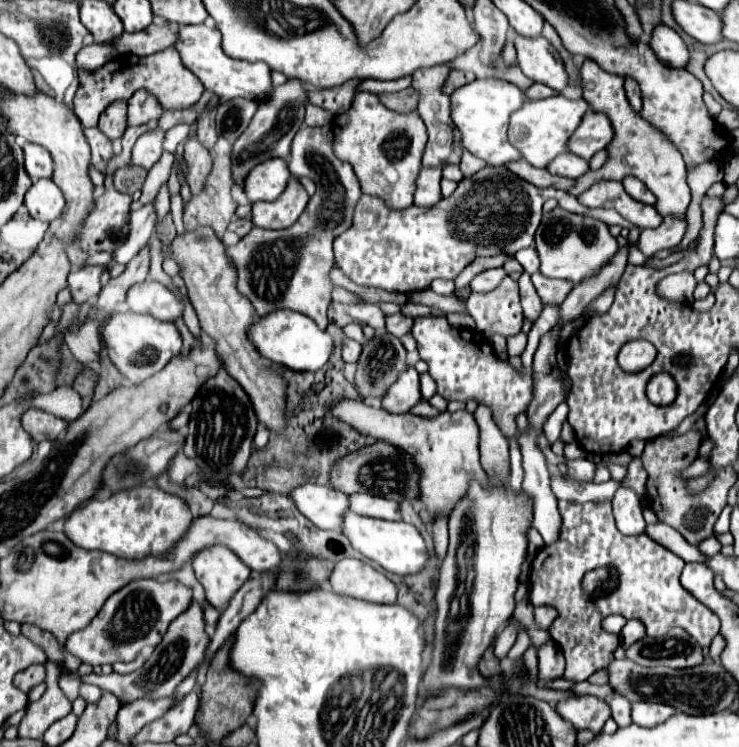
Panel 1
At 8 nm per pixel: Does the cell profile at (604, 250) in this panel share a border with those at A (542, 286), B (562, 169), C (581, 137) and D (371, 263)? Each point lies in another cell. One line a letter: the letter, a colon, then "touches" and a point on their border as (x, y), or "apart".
A: touches (556, 278)
B: apart
C: apart
D: touches (584, 213)

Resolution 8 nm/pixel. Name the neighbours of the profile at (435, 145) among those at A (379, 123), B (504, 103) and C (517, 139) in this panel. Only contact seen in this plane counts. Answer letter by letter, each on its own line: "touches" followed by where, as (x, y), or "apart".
A: touches (426, 136)
B: touches (454, 124)
C: apart

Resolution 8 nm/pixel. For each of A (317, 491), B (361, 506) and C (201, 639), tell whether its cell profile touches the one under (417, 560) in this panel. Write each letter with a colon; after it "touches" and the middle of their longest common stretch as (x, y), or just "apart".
A: touches (342, 519)
B: touches (373, 517)
C: apart

